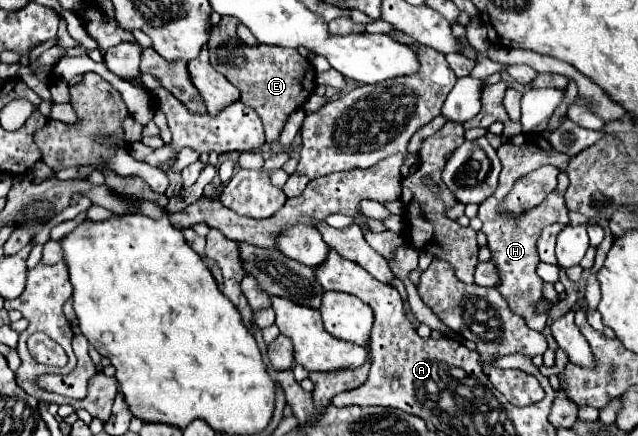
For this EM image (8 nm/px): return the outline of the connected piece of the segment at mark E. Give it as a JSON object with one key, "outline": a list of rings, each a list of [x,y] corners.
{"outline":[[[224,16],[220,24],[212,26],[208,40],[210,64],[240,90],[240,100],[258,112],[264,122],[266,140],[276,142],[286,118],[294,110],[300,110],[308,96],[314,92],[316,70],[308,62],[308,58],[300,56],[294,48],[290,50],[274,44],[256,44],[254,48],[250,48],[248,44],[242,44],[236,34],[238,24],[240,22],[236,18]]]}

